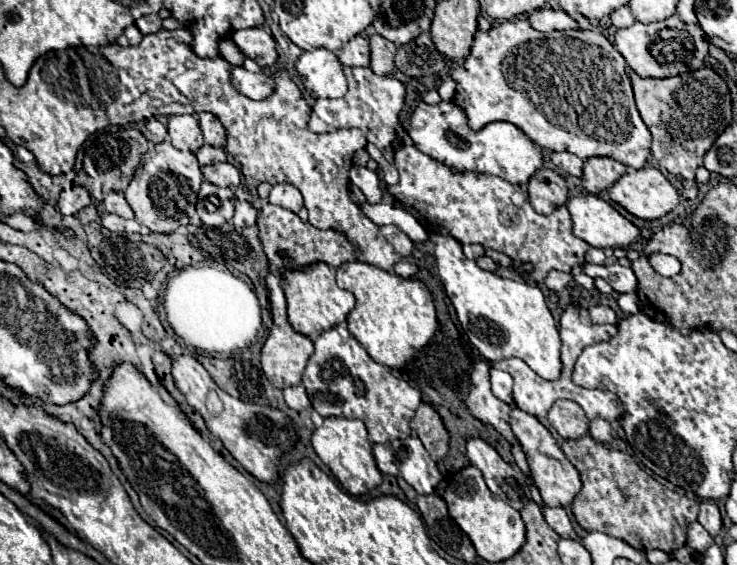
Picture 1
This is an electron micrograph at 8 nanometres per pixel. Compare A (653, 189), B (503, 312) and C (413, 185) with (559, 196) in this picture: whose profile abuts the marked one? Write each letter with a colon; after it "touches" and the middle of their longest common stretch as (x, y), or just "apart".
A: apart
B: apart
C: touches (535, 210)

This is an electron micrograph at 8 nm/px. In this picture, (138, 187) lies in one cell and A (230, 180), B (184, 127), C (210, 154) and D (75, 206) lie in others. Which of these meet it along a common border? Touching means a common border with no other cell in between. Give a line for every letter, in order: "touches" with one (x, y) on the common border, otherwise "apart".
A: touches (202, 174)
B: touches (180, 149)
C: touches (197, 160)
D: apart

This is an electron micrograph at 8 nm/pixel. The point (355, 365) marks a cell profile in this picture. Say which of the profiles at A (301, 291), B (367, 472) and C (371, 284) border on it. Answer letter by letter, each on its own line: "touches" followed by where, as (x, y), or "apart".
A: touches (329, 329)
B: touches (357, 419)
C: touches (365, 349)

